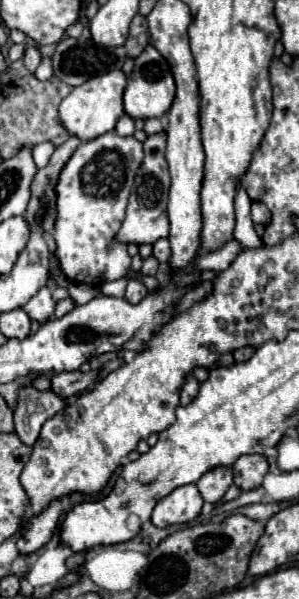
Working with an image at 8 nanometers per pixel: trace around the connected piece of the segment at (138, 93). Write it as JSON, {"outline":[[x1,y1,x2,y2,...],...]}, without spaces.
{"outline":[[149,44,137,58,133,72,127,80,127,88,123,92,123,104,125,114,129,114,133,120,149,120,149,118,161,118,173,104,175,98,175,82,169,64,165,58]]}

